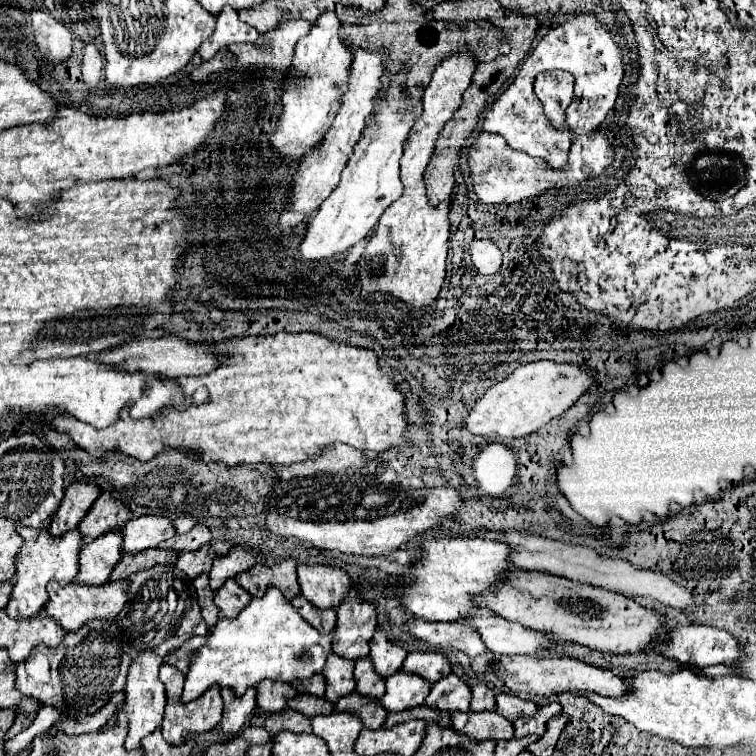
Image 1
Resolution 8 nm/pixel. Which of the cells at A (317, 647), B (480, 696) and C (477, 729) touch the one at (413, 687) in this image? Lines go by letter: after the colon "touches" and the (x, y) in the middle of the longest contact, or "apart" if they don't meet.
A: apart
B: apart
C: apart

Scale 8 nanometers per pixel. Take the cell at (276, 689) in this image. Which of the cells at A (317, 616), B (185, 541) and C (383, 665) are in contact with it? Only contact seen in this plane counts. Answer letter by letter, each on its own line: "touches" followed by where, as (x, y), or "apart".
A: apart
B: apart
C: apart

